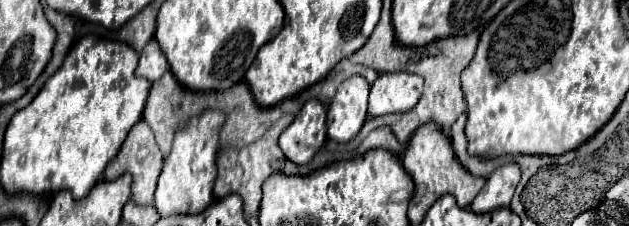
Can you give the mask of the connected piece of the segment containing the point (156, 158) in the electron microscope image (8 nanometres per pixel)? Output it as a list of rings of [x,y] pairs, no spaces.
[[[139,120],[127,140],[123,142],[121,146],[121,152],[107,164],[103,176],[105,180],[117,180],[117,176],[129,172],[133,176],[133,184],[131,184],[131,200],[139,206],[147,206],[147,204],[153,204],[153,192],[155,192],[155,186],[157,186],[157,178],[159,178],[159,172],[163,168],[163,154],[155,142],[155,136],[153,136],[153,130],[149,128],[149,124],[145,124],[145,120]]]

